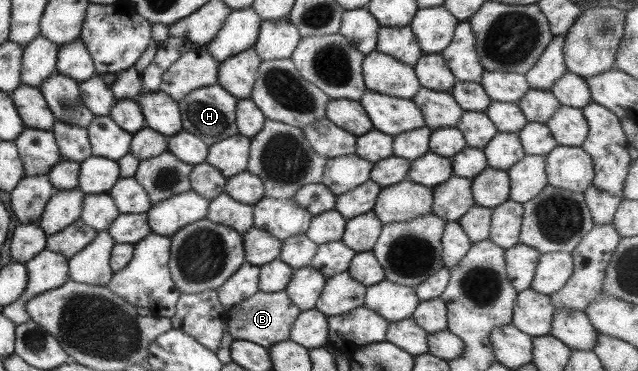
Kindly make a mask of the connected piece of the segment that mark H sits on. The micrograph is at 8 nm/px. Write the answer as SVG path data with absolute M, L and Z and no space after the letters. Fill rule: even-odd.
M217 83L192 90L180 101L177 101L182 130L194 134L207 146L238 133L235 118L236 102L237 99L226 93L226 90L222 89Z

